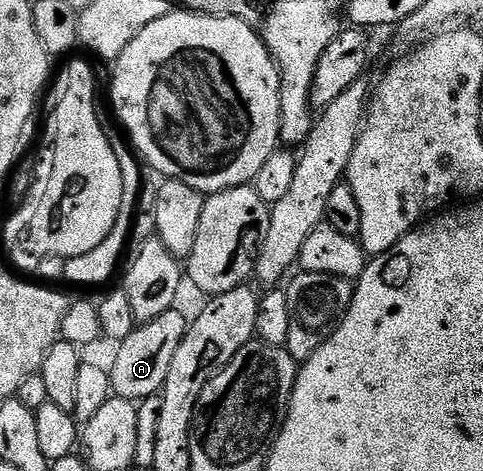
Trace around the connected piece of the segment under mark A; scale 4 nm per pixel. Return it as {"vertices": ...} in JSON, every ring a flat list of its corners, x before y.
{"vertices":[[171,310,160,314,155,320,139,323,134,332,122,340,116,366,109,373,113,395,141,402,161,393,168,378,168,366,172,366,172,358,176,358,176,350,185,338,188,327,188,316,178,311]]}

